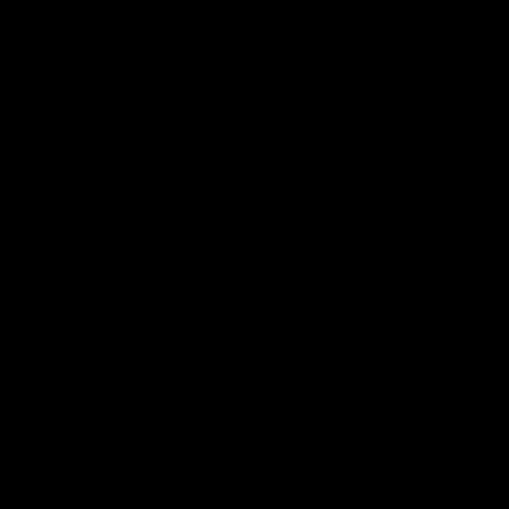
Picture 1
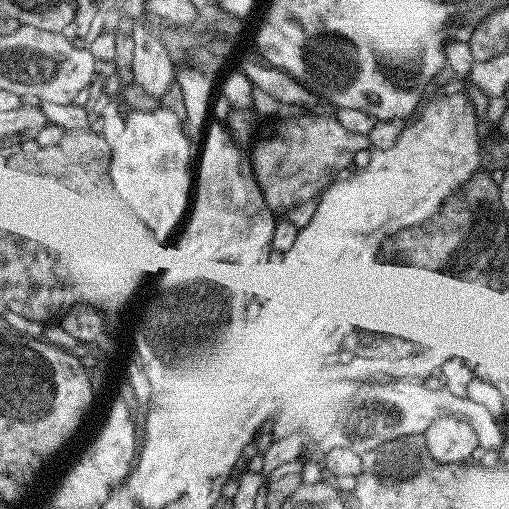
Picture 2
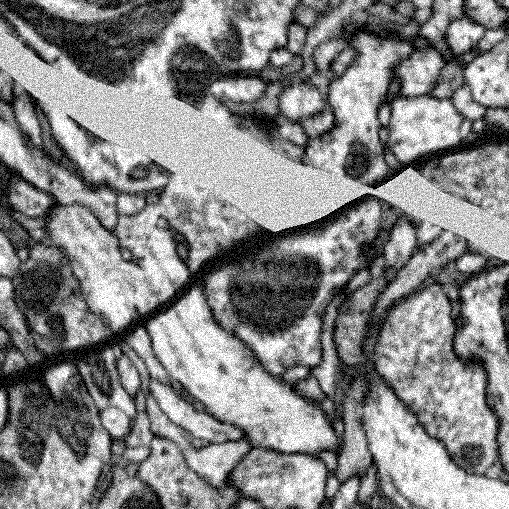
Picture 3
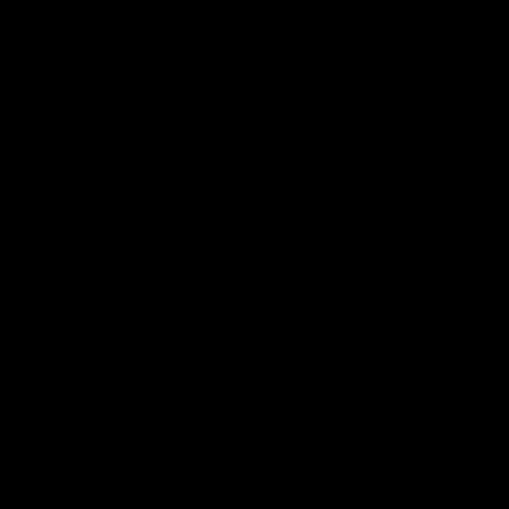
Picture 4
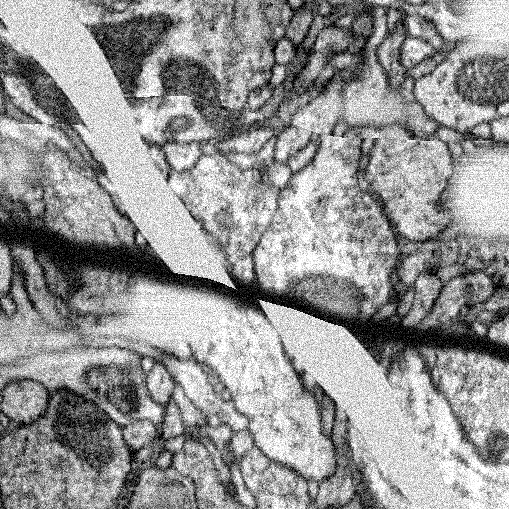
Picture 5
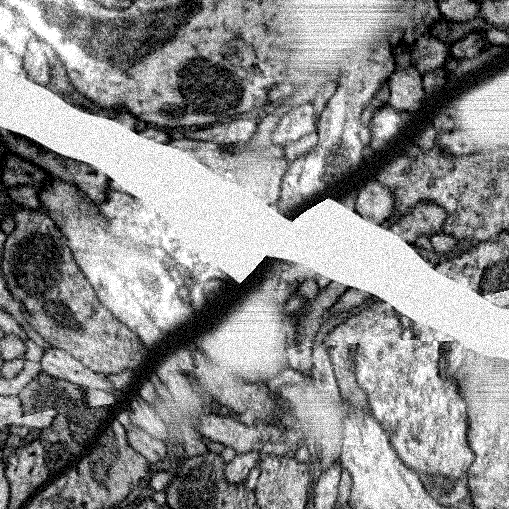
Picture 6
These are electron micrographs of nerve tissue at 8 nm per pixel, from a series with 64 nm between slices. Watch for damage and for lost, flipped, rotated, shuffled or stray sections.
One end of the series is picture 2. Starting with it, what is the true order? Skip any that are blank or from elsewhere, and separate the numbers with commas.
2, 5, 3, 6

